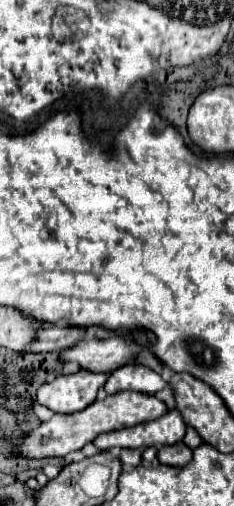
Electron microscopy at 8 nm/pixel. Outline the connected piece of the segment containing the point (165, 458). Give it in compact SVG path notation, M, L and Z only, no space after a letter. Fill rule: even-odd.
M172 444L172 446L162 446L158 450L158 460L160 464L168 466L186 466L192 458L192 450L186 444Z

